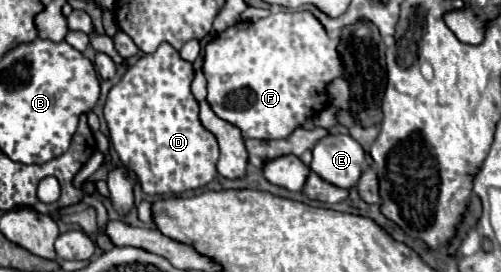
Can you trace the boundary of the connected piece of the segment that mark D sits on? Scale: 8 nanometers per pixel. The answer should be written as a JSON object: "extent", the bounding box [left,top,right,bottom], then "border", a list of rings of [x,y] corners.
{"extent":[105,43,219,195],"border":[[[161,43],[155,53],[139,57],[135,65],[131,65],[119,83],[115,83],[107,95],[105,103],[105,121],[109,125],[111,145],[117,151],[121,163],[137,175],[137,181],[145,195],[179,195],[189,189],[199,189],[211,183],[217,177],[217,159],[219,147],[217,139],[211,131],[207,131],[199,121],[199,103],[191,93],[193,81],[193,65],[181,59],[179,51],[169,43]]]}

